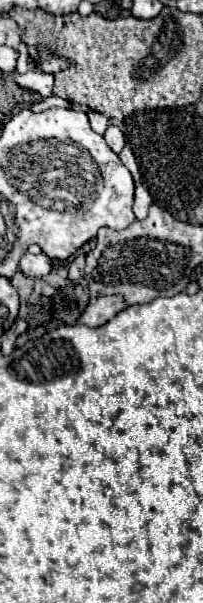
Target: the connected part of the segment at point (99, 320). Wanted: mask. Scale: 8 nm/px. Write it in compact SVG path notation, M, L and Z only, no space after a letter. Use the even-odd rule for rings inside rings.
M101 296L89 302L89 306L79 318L79 324L89 328L99 328L105 322L109 322L115 314L119 314L123 308L125 308L125 302L121 296Z

